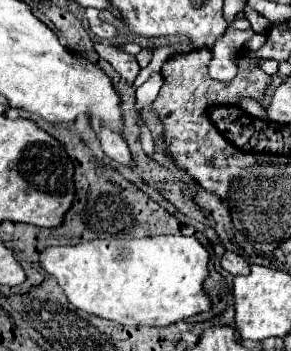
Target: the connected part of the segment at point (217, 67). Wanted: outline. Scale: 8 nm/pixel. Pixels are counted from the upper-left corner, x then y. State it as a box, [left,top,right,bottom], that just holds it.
[210,27,252,81]

